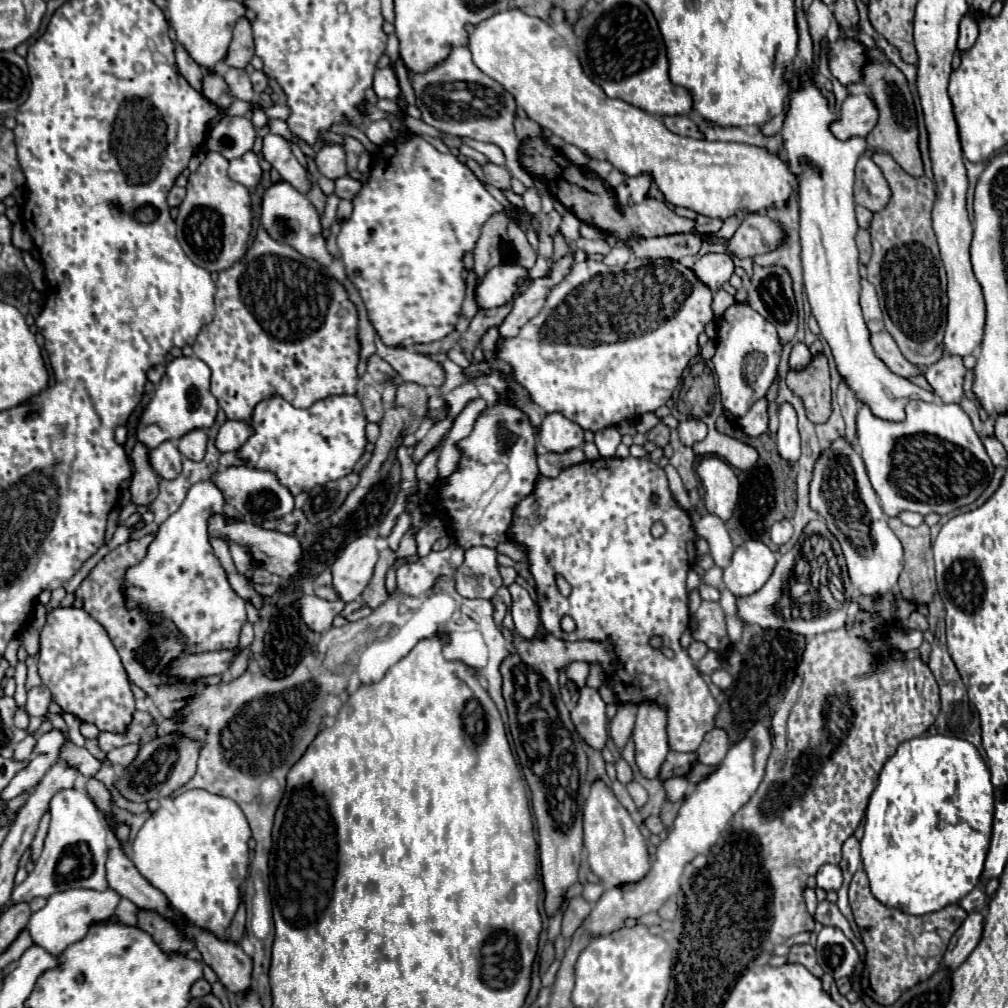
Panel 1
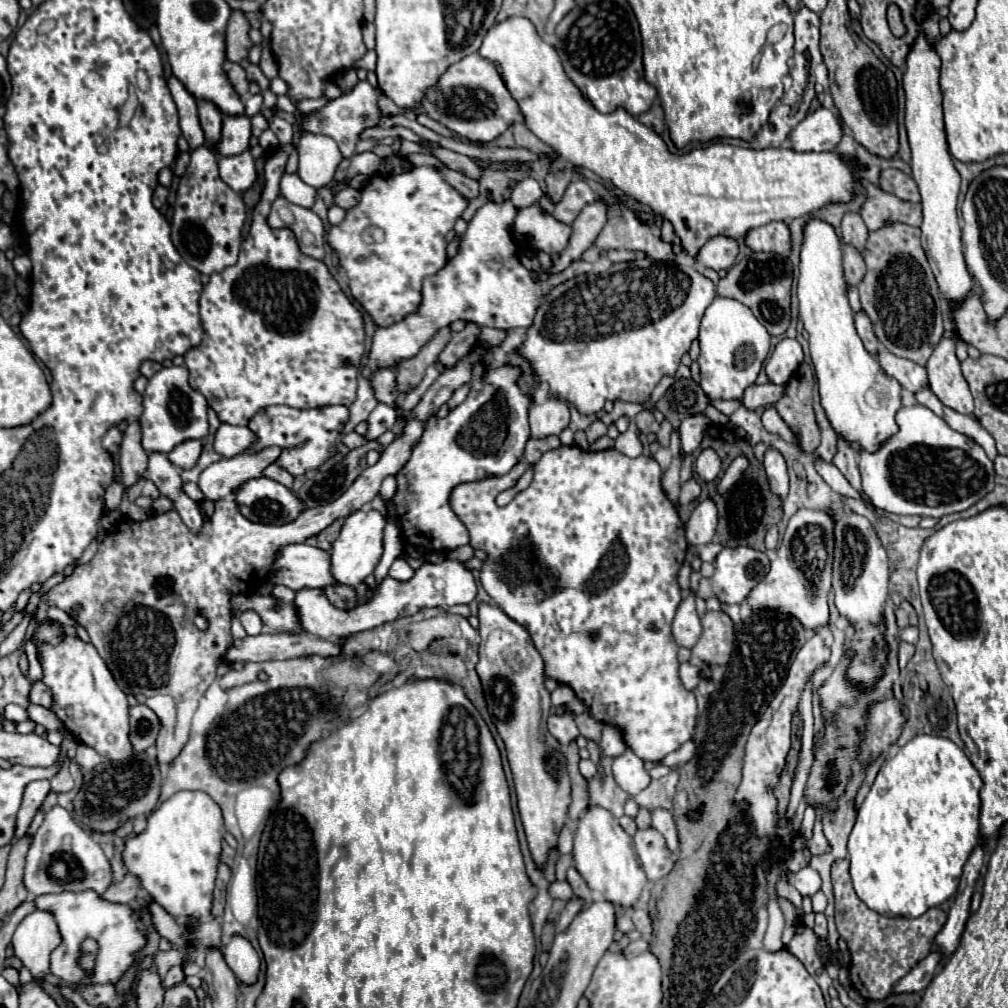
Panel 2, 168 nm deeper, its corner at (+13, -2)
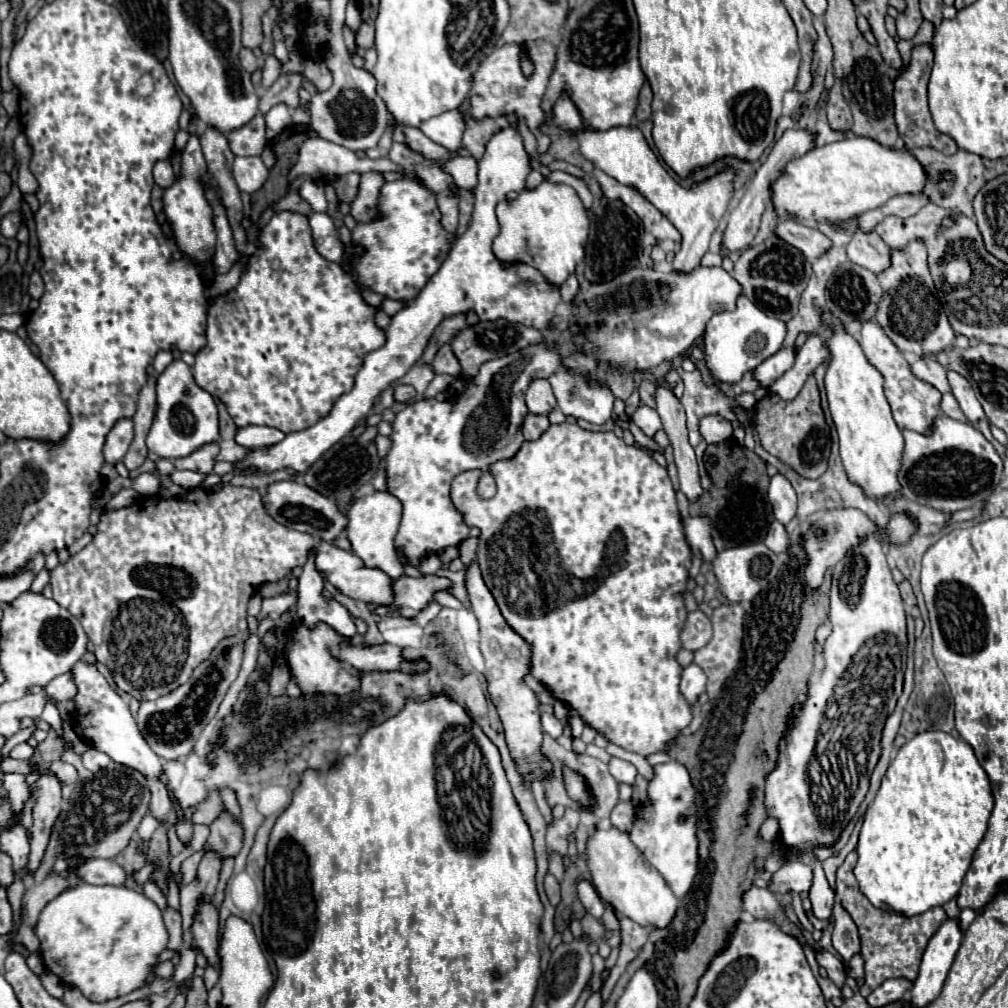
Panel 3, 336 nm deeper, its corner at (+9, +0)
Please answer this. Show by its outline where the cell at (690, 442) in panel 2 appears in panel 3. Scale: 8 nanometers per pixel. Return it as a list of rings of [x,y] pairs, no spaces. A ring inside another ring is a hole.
[[[703,416],[699,420],[699,432],[707,444],[717,444],[733,436],[733,426],[721,416]]]

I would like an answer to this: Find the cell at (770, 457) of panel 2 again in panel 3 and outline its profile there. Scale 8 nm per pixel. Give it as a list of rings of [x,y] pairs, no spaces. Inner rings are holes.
[[[775,474],[769,484],[769,502],[773,506],[773,514],[781,524],[787,524],[797,512],[797,494],[791,482],[783,474]]]

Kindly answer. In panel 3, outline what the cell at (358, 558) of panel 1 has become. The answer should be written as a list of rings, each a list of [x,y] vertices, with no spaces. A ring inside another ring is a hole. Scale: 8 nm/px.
[[[373,492],[369,496],[361,496],[353,502],[353,506],[347,510],[347,538],[351,542],[351,552],[363,560],[363,566],[379,568],[391,578],[403,576],[403,566],[399,562],[393,538],[397,534],[399,522],[401,522],[401,502],[391,496],[389,492]]]

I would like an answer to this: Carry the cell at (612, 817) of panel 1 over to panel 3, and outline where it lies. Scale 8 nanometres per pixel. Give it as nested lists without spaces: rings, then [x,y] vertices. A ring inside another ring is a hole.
[[[595,828],[587,842],[585,862],[591,872],[591,880],[597,894],[605,902],[609,902],[619,914],[629,916],[631,920],[643,926],[657,926],[657,928],[663,928],[673,920],[675,910],[679,906],[677,896],[671,892],[669,884],[655,868],[647,868],[643,854],[635,848],[627,832],[621,832],[617,828],[611,830]]]

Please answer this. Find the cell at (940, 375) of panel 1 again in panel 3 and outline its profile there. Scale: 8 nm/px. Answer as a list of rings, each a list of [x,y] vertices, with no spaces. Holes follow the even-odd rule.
[[[947,370],[947,380],[949,380],[951,392],[953,392],[953,396],[957,398],[957,402],[959,402],[959,406],[961,406],[961,410],[965,412],[967,420],[969,420],[969,422],[975,422],[975,420],[985,418],[983,408],[981,408],[979,400],[975,398],[975,392],[973,392],[971,384],[969,384],[961,374],[957,374],[955,370]]]

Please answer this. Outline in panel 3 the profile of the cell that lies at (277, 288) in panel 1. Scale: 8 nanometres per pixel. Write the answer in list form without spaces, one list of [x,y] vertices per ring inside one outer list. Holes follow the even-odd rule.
[[[277,212],[269,224],[261,230],[259,234],[259,242],[261,246],[247,258],[247,266],[241,274],[241,282],[225,292],[225,294],[219,294],[215,296],[209,306],[207,306],[207,344],[201,352],[195,354],[195,364],[193,364],[193,378],[195,382],[207,390],[211,396],[219,398],[229,416],[233,418],[235,426],[249,426],[249,424],[259,424],[259,426],[271,426],[271,428],[277,428],[281,432],[297,432],[297,430],[305,430],[309,426],[313,426],[315,422],[319,422],[321,418],[325,418],[333,404],[347,392],[351,392],[351,386],[353,386],[353,378],[355,374],[361,370],[363,366],[363,358],[371,352],[371,350],[377,350],[379,346],[383,346],[385,342],[385,334],[383,330],[377,328],[375,324],[375,308],[367,306],[359,294],[359,286],[357,286],[357,280],[349,274],[343,272],[343,268],[335,262],[329,262],[325,260],[313,246],[313,238],[311,238],[311,228],[309,228],[309,222],[303,214],[295,214],[295,212]]]

